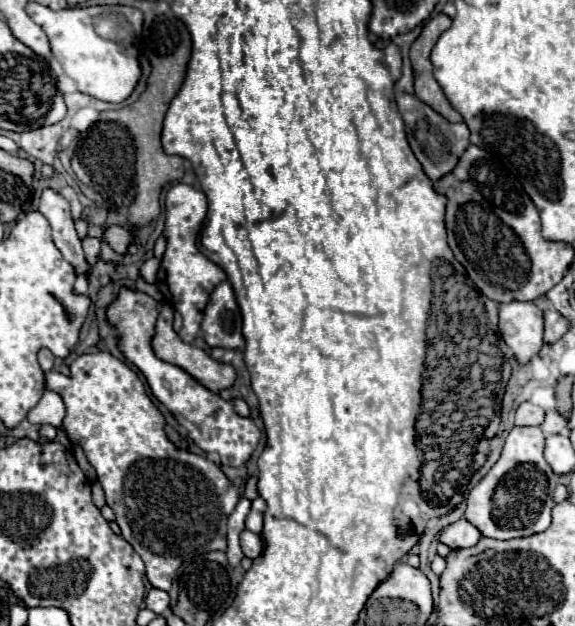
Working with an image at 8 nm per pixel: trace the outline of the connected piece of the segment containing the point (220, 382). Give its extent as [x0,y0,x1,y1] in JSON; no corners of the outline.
[151,305,237,393]

